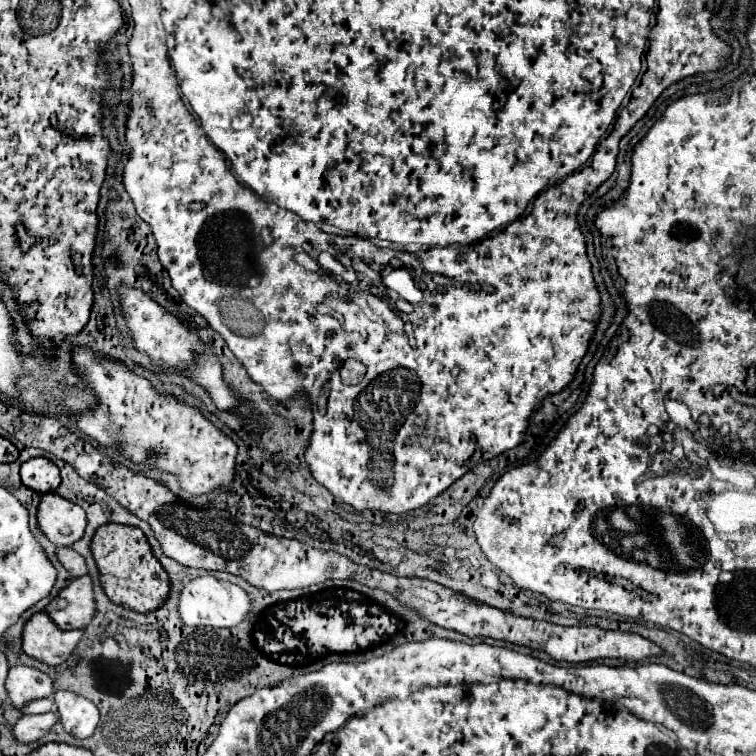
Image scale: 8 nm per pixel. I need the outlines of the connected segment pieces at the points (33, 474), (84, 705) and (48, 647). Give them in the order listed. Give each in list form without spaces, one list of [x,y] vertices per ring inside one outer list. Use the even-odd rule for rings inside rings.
[[[31,458],[21,464],[21,480],[27,488],[47,494],[55,492],[61,484],[59,468],[49,458]]]
[[[57,690],[53,700],[61,716],[61,724],[69,734],[75,738],[89,738],[93,734],[99,722],[99,710],[91,700],[69,690]]]
[[[39,612],[25,624],[23,650],[31,658],[59,666],[73,654],[81,638],[83,630],[61,630],[53,620],[49,620],[47,612]]]

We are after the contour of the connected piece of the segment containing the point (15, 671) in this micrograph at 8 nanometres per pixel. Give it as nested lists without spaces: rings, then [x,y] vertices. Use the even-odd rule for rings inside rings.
[[[23,664],[13,666],[9,670],[5,686],[11,702],[17,704],[17,708],[21,708],[31,700],[47,698],[53,694],[53,680],[45,672]]]

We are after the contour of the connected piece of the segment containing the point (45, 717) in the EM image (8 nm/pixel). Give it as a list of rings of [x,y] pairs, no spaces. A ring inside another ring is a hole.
[[[47,712],[47,714],[33,714],[33,716],[23,716],[15,728],[13,734],[19,742],[35,742],[39,738],[43,738],[55,724],[59,722],[59,716],[55,712]]]

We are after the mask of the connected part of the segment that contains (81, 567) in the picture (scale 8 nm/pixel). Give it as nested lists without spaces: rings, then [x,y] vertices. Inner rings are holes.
[[[57,548],[57,558],[59,562],[69,570],[71,576],[83,576],[87,574],[87,564],[81,554],[77,554],[73,548]]]

